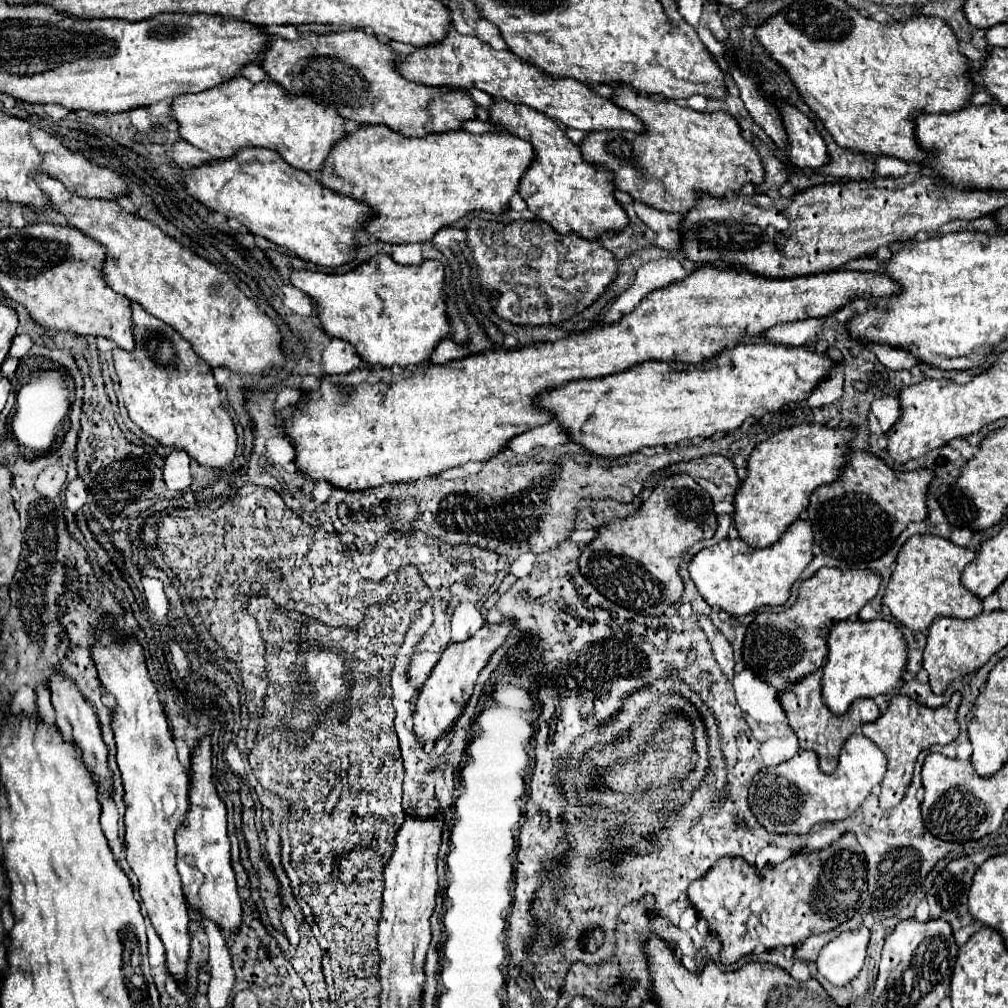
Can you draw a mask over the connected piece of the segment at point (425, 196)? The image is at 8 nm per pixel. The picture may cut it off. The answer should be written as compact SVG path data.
M363 126L355 134L347 134L347 138L335 144L329 156L335 174L361 188L361 200L377 212L377 218L369 220L365 230L387 244L431 242L441 228L455 224L471 212L503 214L509 208L511 196L519 188L521 176L535 160L531 142L515 134L469 134L465 130L457 130L429 134L425 138L407 138L387 126Z

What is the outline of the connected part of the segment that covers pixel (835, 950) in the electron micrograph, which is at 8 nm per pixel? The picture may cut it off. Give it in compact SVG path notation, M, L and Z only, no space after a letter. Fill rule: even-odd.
M861 926L853 932L841 932L825 944L815 960L817 970L833 986L849 984L863 968L865 950L869 944L869 930Z

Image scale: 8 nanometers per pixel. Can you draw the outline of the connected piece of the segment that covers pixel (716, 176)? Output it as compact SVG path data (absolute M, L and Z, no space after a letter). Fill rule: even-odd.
M625 86L615 88L613 102L641 118L645 132L591 132L579 148L587 162L613 170L615 188L627 192L633 200L661 212L687 214L699 194L723 198L729 192L739 192L745 184L763 184L765 170L761 156L755 146L741 136L741 128L731 114L697 112L681 108L671 100L655 102Z

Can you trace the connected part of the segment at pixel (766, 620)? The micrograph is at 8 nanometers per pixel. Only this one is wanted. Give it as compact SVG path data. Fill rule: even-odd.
M821 568L799 588L799 598L791 608L781 612L761 612L747 630L743 658L761 680L775 690L783 690L789 682L797 682L827 662L827 636L833 624L857 616L859 610L875 598L881 576L871 570Z

